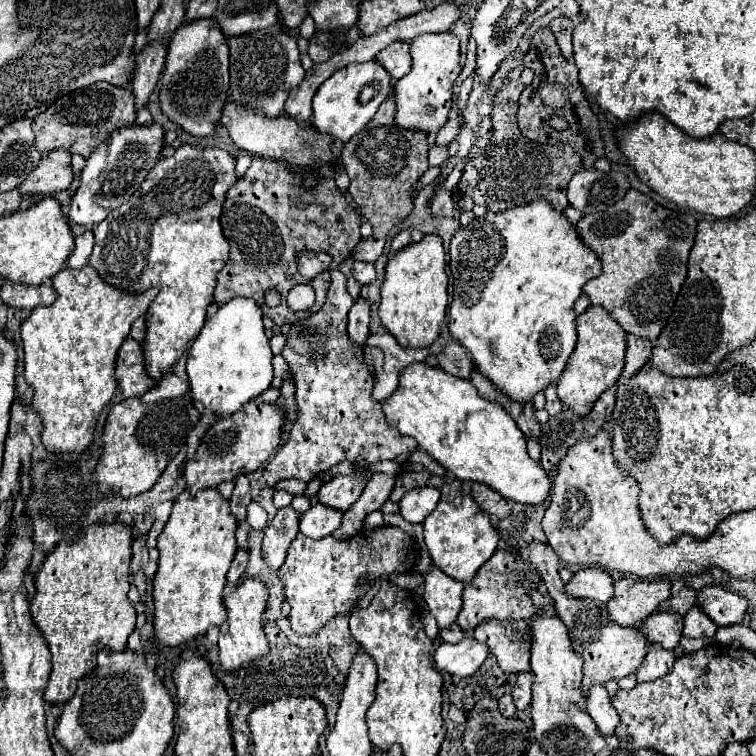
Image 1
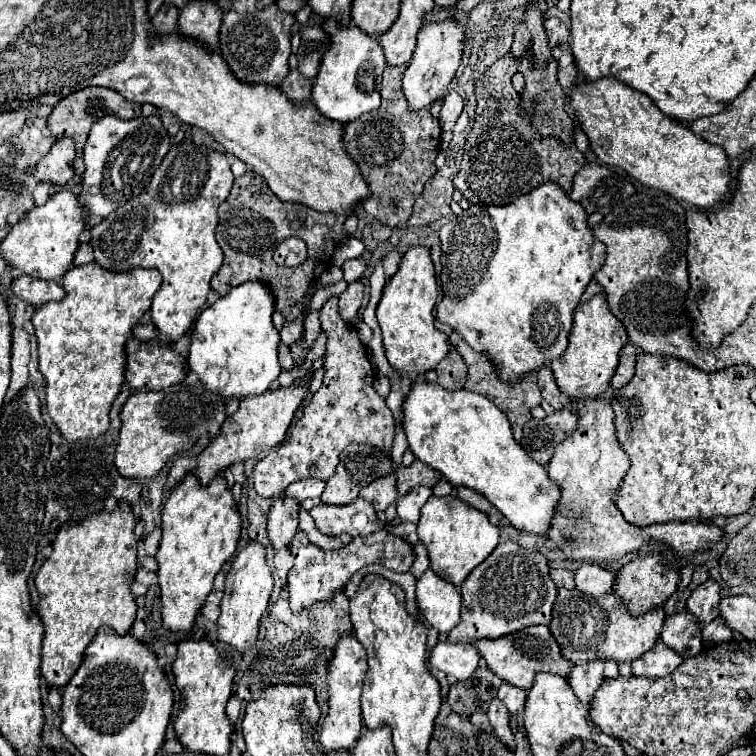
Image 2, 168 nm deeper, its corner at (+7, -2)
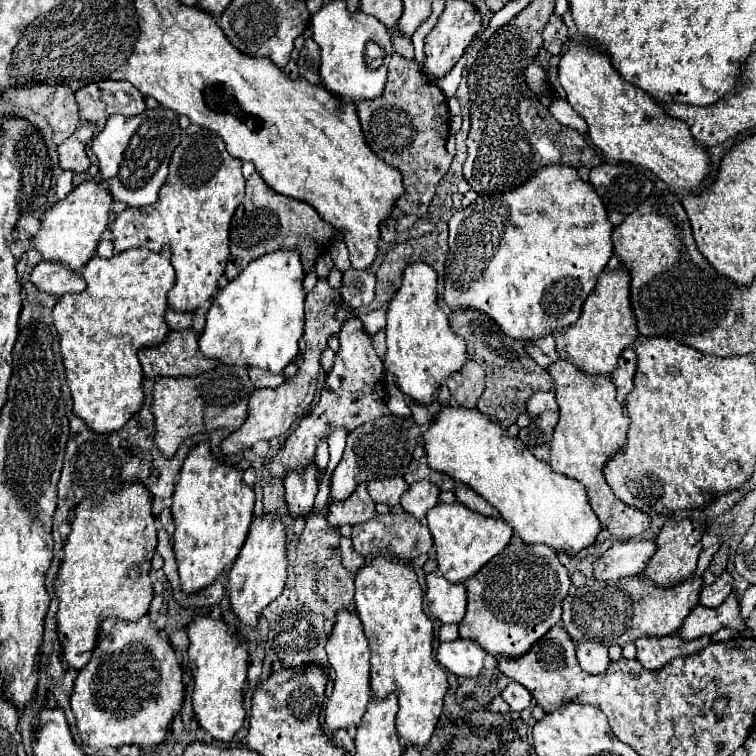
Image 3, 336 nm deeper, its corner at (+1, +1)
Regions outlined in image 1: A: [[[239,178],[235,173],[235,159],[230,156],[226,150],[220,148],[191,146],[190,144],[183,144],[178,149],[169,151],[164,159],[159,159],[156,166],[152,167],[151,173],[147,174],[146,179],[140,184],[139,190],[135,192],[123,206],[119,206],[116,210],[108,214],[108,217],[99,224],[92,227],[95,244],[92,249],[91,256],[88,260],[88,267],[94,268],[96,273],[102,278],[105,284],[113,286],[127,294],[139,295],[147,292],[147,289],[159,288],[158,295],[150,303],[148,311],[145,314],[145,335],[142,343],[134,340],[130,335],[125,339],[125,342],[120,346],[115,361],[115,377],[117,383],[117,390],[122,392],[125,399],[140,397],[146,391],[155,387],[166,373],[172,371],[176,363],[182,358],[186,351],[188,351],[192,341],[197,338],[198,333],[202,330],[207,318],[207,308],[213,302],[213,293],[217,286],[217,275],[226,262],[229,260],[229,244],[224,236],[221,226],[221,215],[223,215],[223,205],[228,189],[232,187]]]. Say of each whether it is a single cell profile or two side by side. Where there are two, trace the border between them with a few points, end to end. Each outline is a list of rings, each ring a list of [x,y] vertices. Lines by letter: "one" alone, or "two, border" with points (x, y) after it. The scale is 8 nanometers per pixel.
A: two, border (142, 343), (145, 373), (157, 382)

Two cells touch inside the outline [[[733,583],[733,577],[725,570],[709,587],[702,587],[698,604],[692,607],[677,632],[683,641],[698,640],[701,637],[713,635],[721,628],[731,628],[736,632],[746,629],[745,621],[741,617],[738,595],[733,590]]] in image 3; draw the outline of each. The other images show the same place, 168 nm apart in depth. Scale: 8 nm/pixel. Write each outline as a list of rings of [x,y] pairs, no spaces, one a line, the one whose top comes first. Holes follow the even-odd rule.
[[[725,570],[709,587],[702,587],[698,604],[710,607],[710,609],[716,609],[727,600],[730,593],[734,592],[733,583],[733,577]]]
[[[736,592],[730,593],[727,600],[716,609],[696,604],[683,620],[677,633],[683,641],[693,641],[713,635],[721,628],[731,628],[736,632],[746,629]]]

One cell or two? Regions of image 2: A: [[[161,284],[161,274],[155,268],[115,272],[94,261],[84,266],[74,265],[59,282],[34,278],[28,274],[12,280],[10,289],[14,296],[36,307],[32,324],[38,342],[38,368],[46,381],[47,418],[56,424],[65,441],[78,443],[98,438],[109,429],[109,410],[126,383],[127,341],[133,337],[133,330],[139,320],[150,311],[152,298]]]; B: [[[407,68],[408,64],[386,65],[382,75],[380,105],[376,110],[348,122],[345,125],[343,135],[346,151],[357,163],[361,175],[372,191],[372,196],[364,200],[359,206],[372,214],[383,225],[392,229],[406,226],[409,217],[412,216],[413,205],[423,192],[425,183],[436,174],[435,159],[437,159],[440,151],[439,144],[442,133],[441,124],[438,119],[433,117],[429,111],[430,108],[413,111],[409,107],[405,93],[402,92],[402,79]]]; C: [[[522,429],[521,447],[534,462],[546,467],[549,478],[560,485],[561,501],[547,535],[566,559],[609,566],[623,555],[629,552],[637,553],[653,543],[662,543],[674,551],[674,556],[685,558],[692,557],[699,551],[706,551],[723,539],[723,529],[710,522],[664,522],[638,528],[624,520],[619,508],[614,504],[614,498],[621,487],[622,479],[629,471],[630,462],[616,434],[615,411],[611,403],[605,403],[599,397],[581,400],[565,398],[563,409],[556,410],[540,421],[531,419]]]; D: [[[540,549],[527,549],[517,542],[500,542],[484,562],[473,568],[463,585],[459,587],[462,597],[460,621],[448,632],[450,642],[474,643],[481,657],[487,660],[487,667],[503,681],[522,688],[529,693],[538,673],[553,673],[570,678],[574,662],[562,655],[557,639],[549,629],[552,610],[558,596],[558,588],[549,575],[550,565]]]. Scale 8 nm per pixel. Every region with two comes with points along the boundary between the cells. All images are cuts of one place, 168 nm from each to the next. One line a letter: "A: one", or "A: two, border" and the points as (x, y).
A: two, border (59, 281), (64, 290), (64, 296), (61, 299), (51, 300), (36, 307)
B: one
C: two, border (564, 407), (575, 416), (575, 426), (553, 449), (546, 466)
D: two, border (547, 625), (528, 625), (507, 635), (494, 639), (483, 638), (474, 643)

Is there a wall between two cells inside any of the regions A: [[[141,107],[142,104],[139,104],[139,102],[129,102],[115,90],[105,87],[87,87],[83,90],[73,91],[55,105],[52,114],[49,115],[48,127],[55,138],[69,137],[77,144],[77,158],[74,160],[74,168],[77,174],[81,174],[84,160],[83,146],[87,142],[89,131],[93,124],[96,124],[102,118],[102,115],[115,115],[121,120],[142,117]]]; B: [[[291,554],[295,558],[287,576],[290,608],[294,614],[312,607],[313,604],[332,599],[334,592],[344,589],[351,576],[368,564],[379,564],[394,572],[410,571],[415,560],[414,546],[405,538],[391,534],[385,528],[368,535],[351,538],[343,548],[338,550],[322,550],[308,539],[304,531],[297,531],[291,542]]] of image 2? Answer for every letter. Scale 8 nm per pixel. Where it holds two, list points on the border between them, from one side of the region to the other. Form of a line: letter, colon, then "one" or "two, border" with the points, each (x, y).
A: one
B: one

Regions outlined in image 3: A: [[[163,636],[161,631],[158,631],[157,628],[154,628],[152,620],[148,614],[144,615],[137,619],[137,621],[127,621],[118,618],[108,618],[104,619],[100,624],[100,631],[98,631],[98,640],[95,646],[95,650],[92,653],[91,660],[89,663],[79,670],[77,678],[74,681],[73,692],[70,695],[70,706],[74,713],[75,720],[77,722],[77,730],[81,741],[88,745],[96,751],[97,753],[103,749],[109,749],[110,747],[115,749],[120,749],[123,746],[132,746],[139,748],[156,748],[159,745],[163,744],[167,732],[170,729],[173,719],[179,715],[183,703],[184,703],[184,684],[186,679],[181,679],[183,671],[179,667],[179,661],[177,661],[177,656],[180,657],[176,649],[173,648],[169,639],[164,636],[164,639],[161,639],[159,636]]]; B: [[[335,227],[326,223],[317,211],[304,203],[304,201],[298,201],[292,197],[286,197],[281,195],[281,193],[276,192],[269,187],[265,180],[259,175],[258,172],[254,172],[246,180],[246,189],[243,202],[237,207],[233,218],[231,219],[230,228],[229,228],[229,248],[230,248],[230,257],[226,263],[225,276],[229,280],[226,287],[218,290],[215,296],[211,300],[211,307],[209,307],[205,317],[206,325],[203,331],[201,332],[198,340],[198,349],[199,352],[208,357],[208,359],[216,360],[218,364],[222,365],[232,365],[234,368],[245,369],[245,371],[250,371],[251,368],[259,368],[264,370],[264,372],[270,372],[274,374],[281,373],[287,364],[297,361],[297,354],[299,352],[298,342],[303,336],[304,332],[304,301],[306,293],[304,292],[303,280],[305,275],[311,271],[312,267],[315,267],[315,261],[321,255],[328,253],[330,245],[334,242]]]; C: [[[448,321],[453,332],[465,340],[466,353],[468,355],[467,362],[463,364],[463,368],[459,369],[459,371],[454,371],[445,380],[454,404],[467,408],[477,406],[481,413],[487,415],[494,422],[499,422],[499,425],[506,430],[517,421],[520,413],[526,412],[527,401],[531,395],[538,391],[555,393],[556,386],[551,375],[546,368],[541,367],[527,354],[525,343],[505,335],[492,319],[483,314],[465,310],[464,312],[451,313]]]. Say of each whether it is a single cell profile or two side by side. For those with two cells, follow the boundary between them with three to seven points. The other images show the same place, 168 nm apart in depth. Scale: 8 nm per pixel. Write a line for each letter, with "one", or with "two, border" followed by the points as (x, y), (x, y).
A: one
B: two, border (305, 274), (298, 253), (294, 249), (282, 249), (255, 258), (229, 281)
C: two, border (468, 359), (472, 358), (475, 360), (482, 367), (485, 375), (484, 386), (476, 405)

